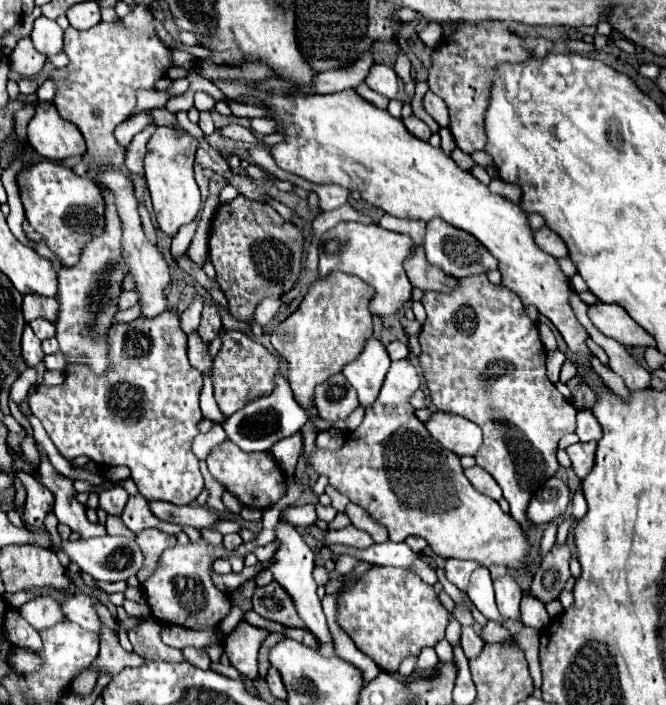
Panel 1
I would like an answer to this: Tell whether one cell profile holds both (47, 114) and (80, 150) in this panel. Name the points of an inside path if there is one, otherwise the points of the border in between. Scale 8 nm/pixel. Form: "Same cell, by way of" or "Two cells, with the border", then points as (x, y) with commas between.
Same cell, by way of (65, 134)

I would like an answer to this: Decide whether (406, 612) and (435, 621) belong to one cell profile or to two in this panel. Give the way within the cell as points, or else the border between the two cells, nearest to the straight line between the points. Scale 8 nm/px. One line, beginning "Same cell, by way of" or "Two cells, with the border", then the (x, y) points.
Same cell, by way of (421, 621)

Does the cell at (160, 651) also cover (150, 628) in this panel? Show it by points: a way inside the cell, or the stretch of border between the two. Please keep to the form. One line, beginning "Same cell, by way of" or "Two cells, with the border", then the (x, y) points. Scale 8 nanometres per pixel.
Same cell, by way of (154, 640)

